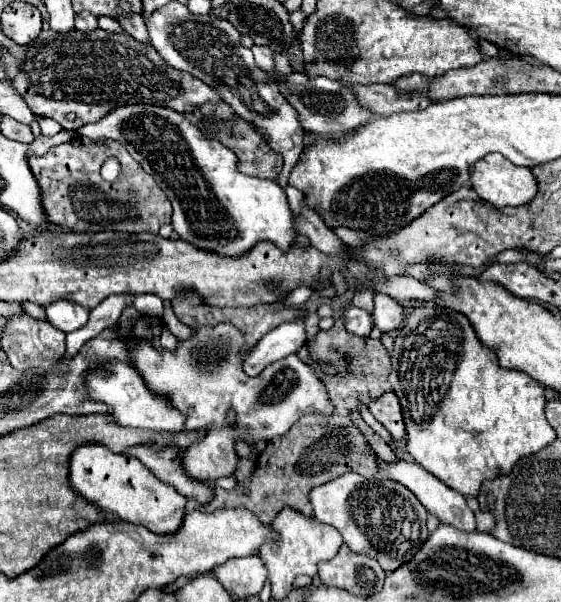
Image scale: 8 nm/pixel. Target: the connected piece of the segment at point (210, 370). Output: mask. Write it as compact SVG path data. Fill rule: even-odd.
M217 324L215 328L209 328L209 326L199 328L191 340L185 340L185 342L179 340L179 348L175 354L169 350L157 352L145 340L129 338L127 344L131 348L133 364L145 378L147 386L151 386L153 392L157 392L157 394L169 396L169 400L173 404L177 404L177 410L181 410L187 416L187 424L185 424L187 430L199 430L199 428L207 430L203 440L195 442L193 446L189 446L183 452L183 466L191 478L197 478L203 482L209 482L209 480L215 482L221 476L231 476L239 462L239 456L235 454L235 448L233 448L233 442L237 438L241 438L245 442L271 440L275 436L285 434L305 414L325 414L325 416L333 414L333 404L329 400L329 394L327 394L323 382L297 356L289 356L279 362L273 362L257 378L251 378L245 372L241 372L241 364L245 360L245 354L241 354L243 338L241 338L241 332L231 324ZM229 410L237 412L237 426L233 430L225 422L225 414Z

